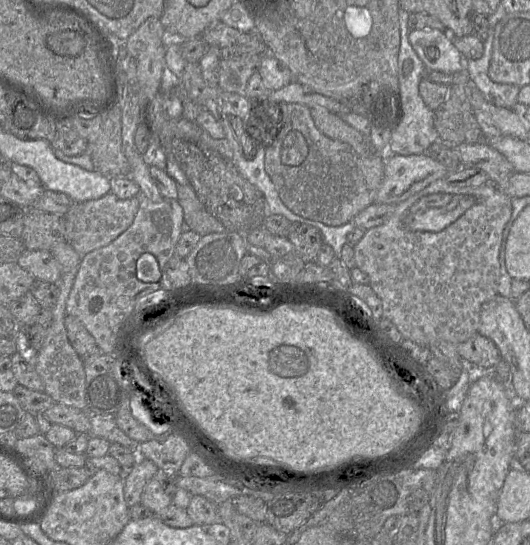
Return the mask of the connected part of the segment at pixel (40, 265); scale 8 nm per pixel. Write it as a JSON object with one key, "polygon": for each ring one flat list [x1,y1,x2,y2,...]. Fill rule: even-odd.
{"polygon":[[25,250,16,261,35,280,57,284,61,278,61,266,48,250]]}

